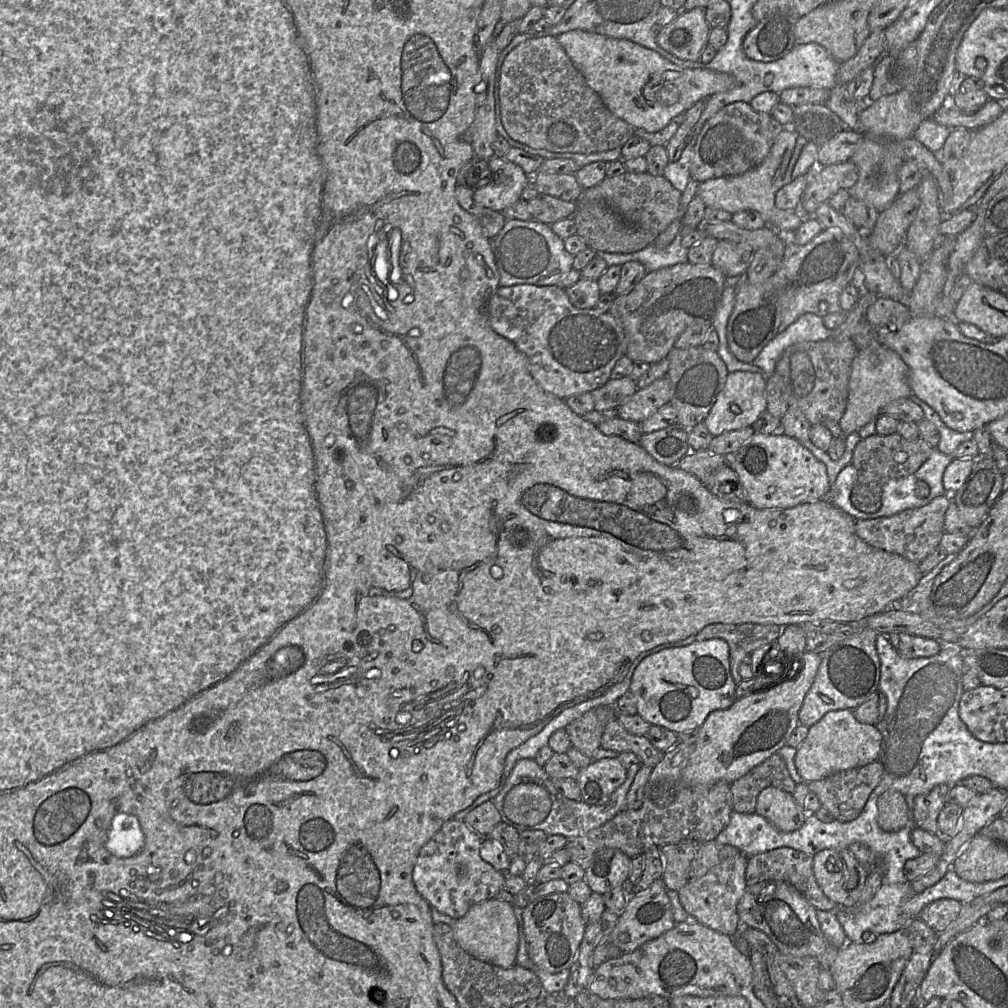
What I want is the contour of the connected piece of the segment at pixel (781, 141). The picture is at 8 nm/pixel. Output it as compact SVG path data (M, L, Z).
M784 127L776 137L768 155L756 167L740 175L723 176L706 180L698 185L697 193L706 207L725 210L731 214L755 210L761 214L766 226L780 234L792 234L799 228L806 215L794 210L781 210L775 205L776 192L801 175L812 174L818 167L819 146L808 141L790 127Z

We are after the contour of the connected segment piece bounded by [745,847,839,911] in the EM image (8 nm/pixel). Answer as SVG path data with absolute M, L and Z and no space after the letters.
M790 847L775 848L748 857L745 881L747 886L761 881L782 881L798 890L802 896L817 910L831 911L839 907L830 900L819 887L813 873L813 856Z

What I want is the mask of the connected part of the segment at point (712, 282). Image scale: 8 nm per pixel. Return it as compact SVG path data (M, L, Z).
M676 264L647 272L635 288L613 299L610 312L623 327L626 355L632 361L654 364L667 358L677 338L697 321L712 320L720 305L726 277L714 265Z

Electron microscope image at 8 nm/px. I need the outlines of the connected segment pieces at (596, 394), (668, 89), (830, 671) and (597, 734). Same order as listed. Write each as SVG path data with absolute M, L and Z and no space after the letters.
M628 376L619 379L609 379L603 386L591 391L594 399L594 410L604 411L618 408L636 391L637 385Z
M583 30L556 37L586 83L618 118L635 129L658 132L700 100L736 86L735 78L707 68L681 68L656 51L626 39L615 39Z
M859 628L853 636L821 654L817 674L798 713L799 724L810 727L829 711L854 710L878 691L881 668L876 649L877 635L878 633L872 629Z
M615 704L601 705L587 711L564 729L572 746L592 759L594 752L601 747L601 738L606 725L614 718L618 718Z

